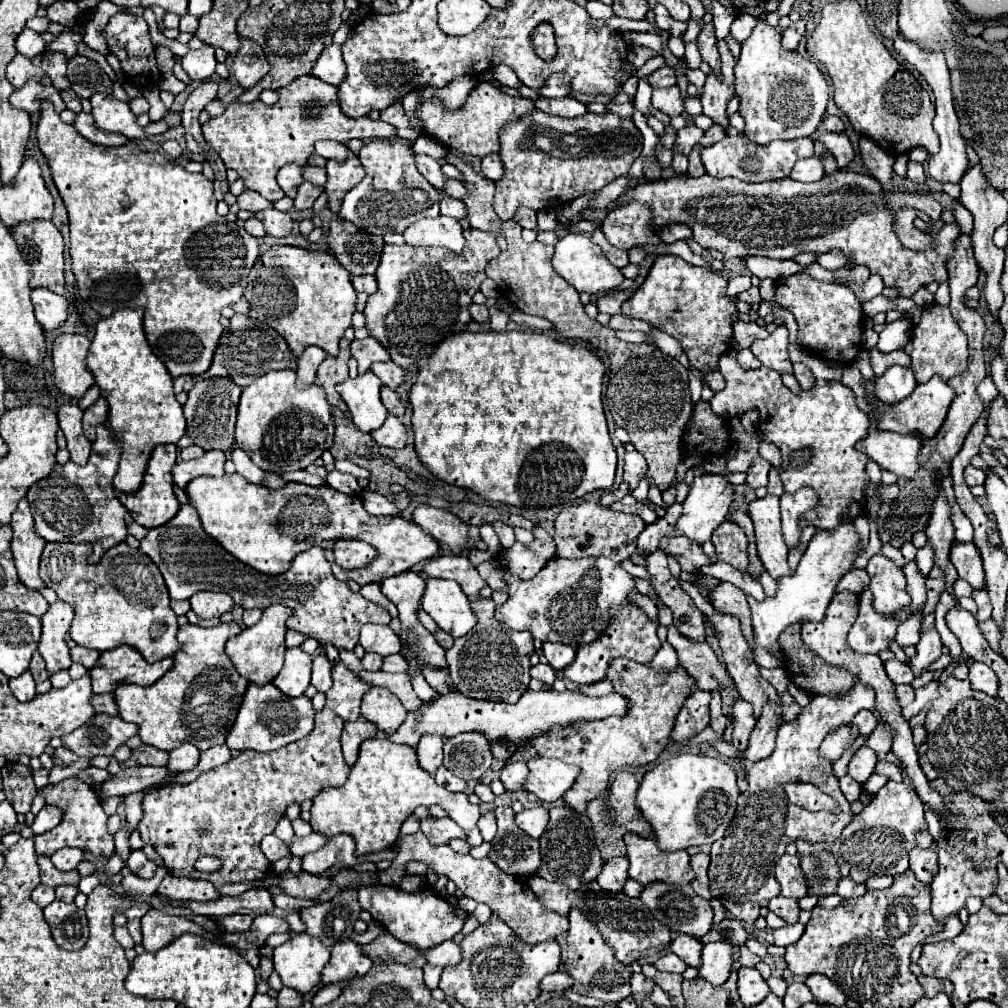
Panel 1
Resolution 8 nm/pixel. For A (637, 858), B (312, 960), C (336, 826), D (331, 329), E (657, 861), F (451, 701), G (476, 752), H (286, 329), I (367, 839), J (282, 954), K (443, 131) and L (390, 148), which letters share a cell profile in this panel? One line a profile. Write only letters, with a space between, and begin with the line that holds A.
A E
B J
C I
D H
F
G
K
L

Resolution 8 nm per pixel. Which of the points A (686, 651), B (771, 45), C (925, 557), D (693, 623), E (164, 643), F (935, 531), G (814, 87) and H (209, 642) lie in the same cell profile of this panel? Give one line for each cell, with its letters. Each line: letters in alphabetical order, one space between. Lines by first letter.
A
B G
C
D
E
F
H

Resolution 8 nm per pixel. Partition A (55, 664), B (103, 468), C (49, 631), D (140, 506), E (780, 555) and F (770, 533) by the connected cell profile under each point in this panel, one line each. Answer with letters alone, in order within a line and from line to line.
A C
B
D
E F

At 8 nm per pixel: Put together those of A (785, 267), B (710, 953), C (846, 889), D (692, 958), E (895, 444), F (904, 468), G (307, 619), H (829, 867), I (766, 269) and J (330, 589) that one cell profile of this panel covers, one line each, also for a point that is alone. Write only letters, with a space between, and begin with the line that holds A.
A I
B
C
D
E F
G J
H

